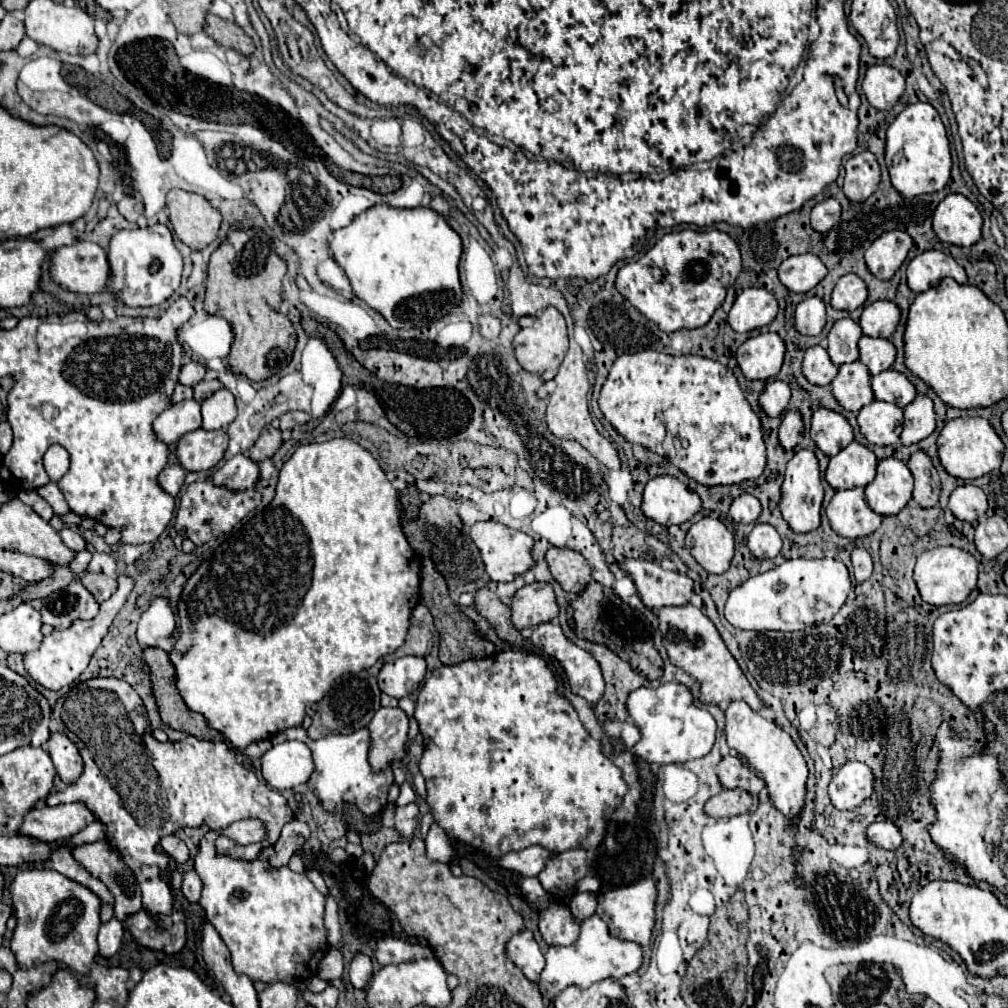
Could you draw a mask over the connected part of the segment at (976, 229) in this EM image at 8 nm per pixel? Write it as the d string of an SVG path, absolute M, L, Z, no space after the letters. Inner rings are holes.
M949 194L933 212L933 232L947 244L973 246L981 238L981 226L979 210L961 194Z

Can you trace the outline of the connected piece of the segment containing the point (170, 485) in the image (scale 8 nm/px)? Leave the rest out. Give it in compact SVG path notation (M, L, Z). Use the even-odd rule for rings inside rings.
M175 464L175 466L167 466L167 468L157 476L157 482L159 482L159 486L161 486L169 496L177 496L179 488L183 486L183 478L185 478L183 466Z

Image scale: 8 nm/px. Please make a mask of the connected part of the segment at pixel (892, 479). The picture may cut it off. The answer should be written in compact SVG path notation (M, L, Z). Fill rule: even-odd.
M885 458L877 464L877 476L865 486L865 500L871 510L883 518L899 514L911 500L913 476L897 458Z

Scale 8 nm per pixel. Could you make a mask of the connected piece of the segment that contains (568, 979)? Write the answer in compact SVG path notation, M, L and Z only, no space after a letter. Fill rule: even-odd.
M593 914L591 918L581 922L581 932L577 942L571 946L549 946L545 954L545 962L547 964L541 972L537 986L543 998L553 1000L559 992L563 992L569 986L589 988L599 980L621 978L625 974L637 972L643 962L643 952L641 952L641 946L635 942L625 942L609 936L607 924L597 914Z

